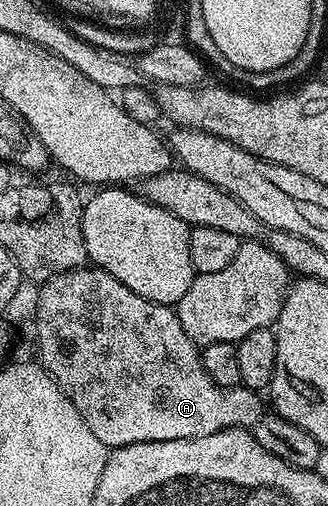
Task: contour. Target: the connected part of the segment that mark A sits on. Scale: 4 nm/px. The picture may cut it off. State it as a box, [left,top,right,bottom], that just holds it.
[35,264,265,448]

